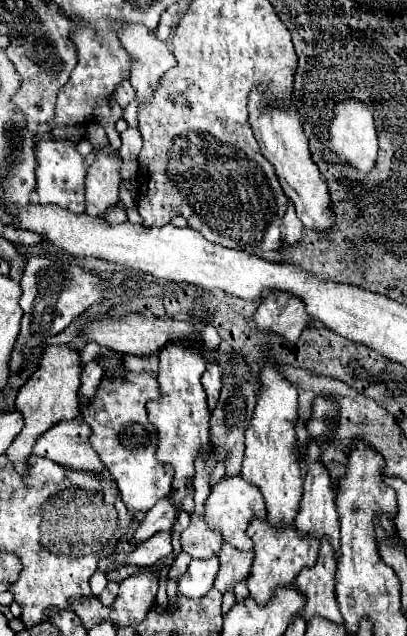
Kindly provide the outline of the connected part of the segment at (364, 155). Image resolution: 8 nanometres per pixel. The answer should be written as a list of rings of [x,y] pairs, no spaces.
[[[345,100],[337,106],[335,116],[329,126],[329,136],[327,136],[329,148],[347,164],[355,166],[359,172],[369,172],[375,164],[377,158],[377,132],[375,132],[375,120],[373,112],[359,100]]]

